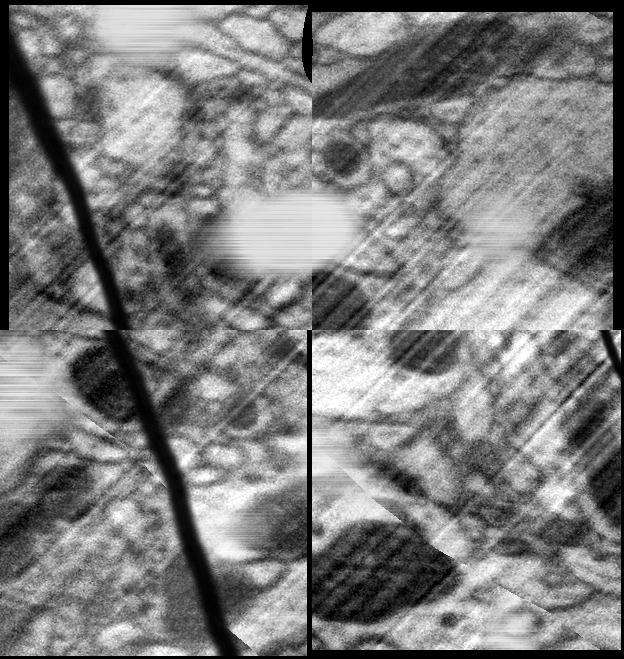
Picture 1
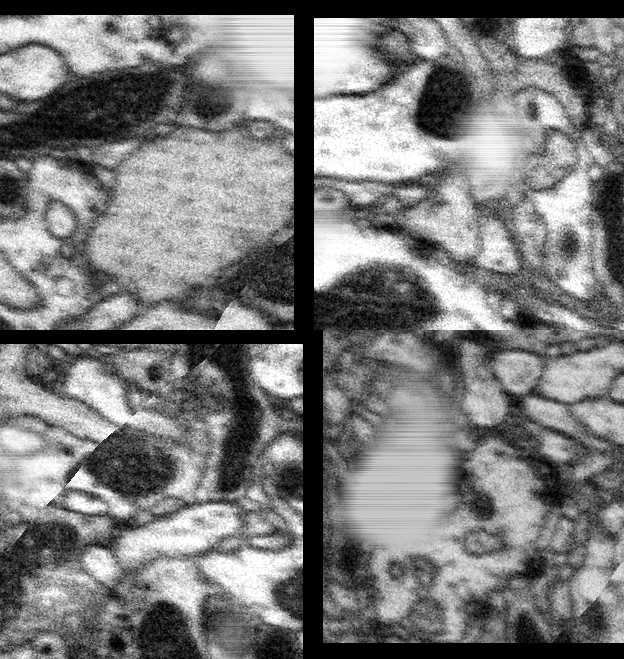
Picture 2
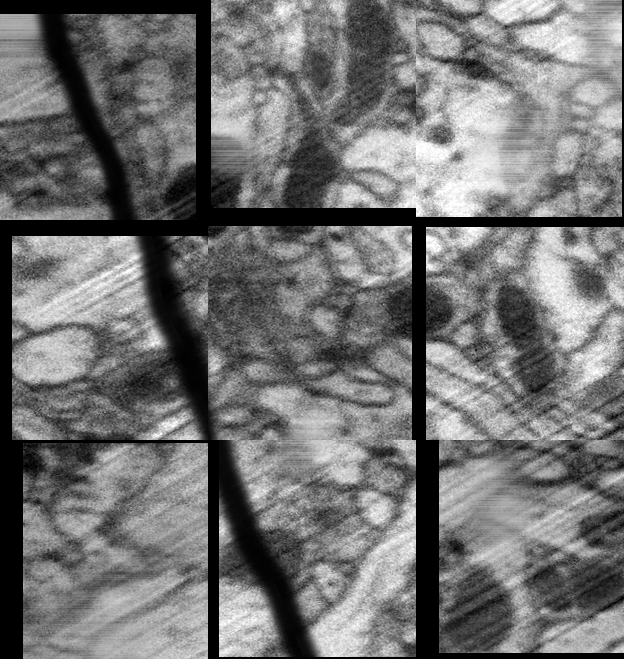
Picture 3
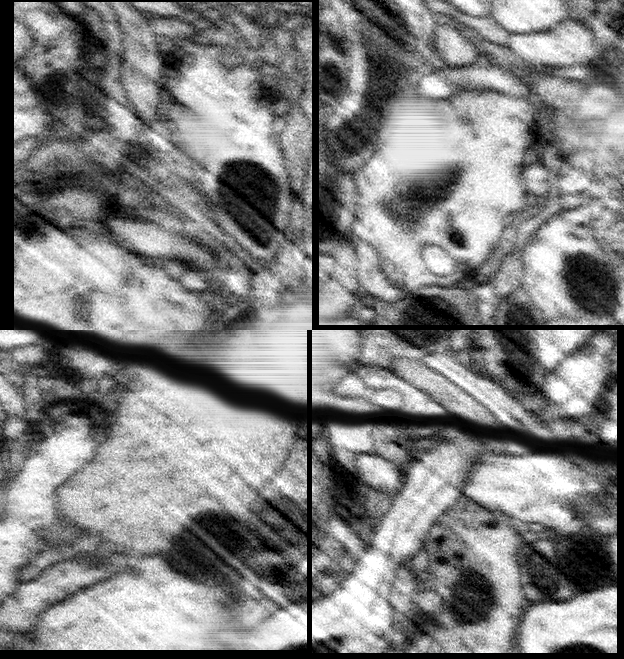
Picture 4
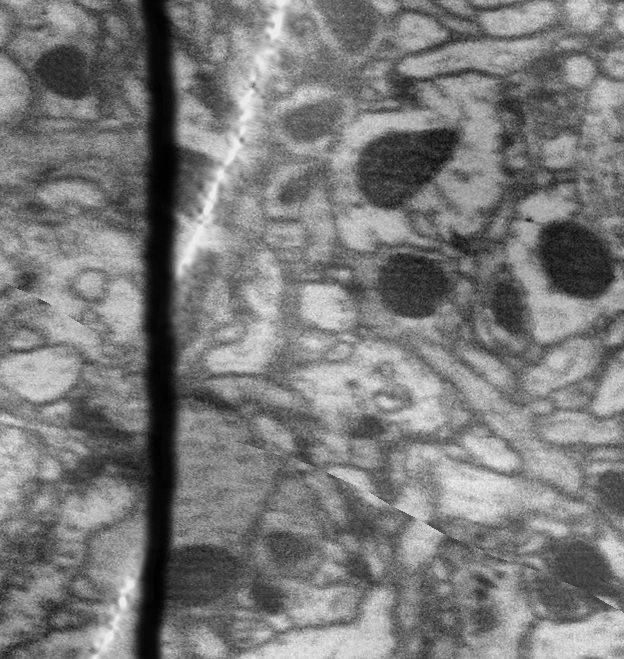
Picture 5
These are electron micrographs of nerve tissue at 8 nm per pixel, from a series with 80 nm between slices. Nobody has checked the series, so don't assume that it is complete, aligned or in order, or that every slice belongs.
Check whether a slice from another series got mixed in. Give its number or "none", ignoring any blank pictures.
none

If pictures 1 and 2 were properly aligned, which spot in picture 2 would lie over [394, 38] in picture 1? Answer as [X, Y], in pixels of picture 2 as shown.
[58, 80]

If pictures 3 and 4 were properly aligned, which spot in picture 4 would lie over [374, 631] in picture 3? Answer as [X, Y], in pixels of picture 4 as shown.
[389, 597]

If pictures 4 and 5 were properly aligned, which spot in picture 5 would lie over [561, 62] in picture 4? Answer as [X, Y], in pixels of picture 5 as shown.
[543, 35]

